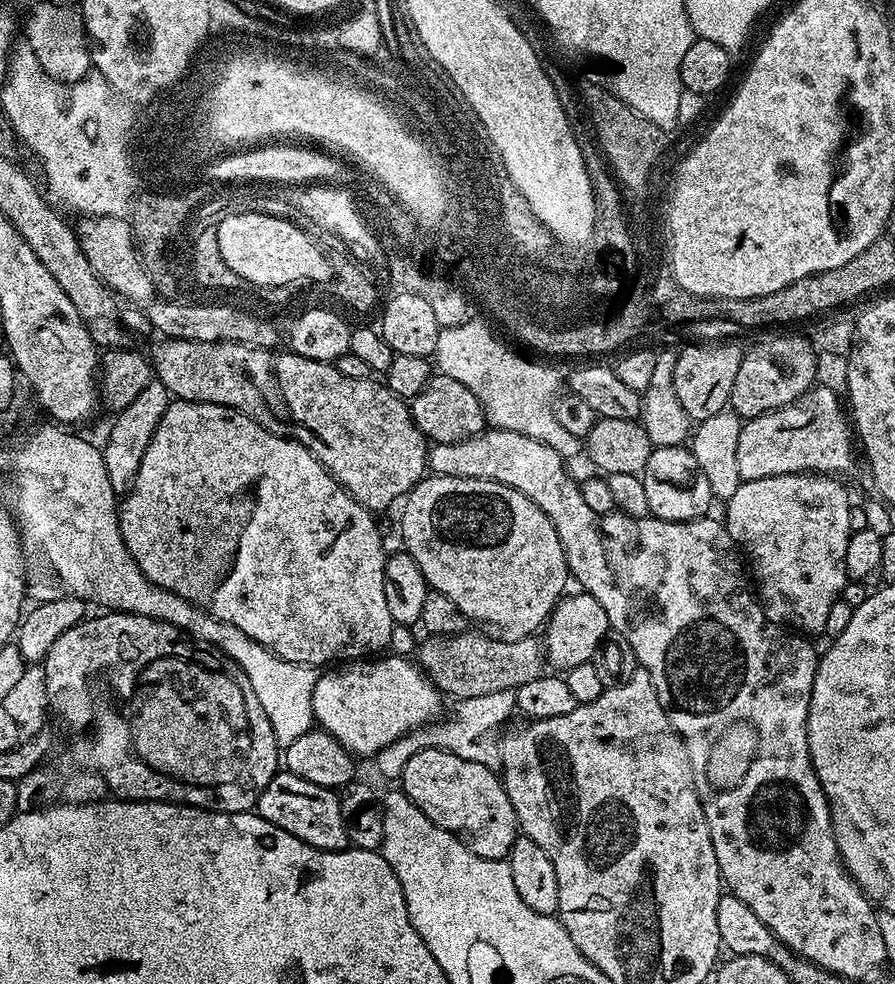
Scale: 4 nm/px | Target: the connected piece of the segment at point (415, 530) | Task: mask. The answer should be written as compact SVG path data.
M428 474L408 491L402 501L402 507L404 509L400 512L400 536L404 539L403 551L412 555L414 562L418 562L418 570L422 570L424 580L431 591L446 594L446 598L450 598L450 602L454 602L454 606L458 606L458 610L462 610L462 614L469 622L495 640L518 642L518 638L536 636L543 629L556 608L556 604L565 595L564 587L570 584L570 573L566 554L562 550L562 542L558 542L558 530L554 530L550 518L546 518L546 514L542 514L542 510L538 510L538 506L534 506L534 502L530 498L526 498L526 494L522 494L510 486L502 486L493 480L450 478L449 476Z

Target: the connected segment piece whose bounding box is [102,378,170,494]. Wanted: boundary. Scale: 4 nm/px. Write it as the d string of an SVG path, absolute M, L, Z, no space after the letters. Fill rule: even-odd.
M153 378L147 386L118 413L116 421L108 432L108 441L102 444L106 474L110 477L110 486L118 494L123 494L131 488L138 474L138 466L142 466L142 454L146 454L146 446L150 446L150 438L154 438L154 430L158 430L158 422L162 422L162 414L166 414L170 403L168 388L157 378Z

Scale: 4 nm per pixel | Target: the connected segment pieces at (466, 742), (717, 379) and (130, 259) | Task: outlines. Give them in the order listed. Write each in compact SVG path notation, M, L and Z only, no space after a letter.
M516 689L494 690L494 694L466 698L455 706L457 708L453 710L452 716L446 717L447 715L445 715L439 722L416 728L413 732L406 733L405 736L398 738L393 744L376 753L374 763L376 763L377 770L384 776L398 778L402 774L406 762L410 762L410 758L414 758L414 754L418 754L418 750L427 748L444 748L447 752L458 754L458 758L478 762L493 770L499 769L500 738L502 729L513 719L516 712Z
M688 344L676 352L674 394L678 394L682 410L686 410L693 422L710 418L729 407L734 377L743 357L742 348L736 344Z
M89 216L75 225L86 262L96 271L96 277L112 289L117 297L125 296L128 302L144 306L153 299L154 277L145 268L143 259L132 235L132 225L124 216Z

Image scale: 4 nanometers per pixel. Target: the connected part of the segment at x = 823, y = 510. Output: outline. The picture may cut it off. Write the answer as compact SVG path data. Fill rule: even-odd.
M793 474L749 480L742 482L726 501L728 533L737 549L747 559L748 556L752 559L750 572L754 577L754 588L766 618L773 624L800 634L824 632L830 606L834 606L834 602L841 599L844 585L849 583L846 542L853 533L850 526L850 510L853 505L848 501L847 490L836 480L839 479L832 474Z

